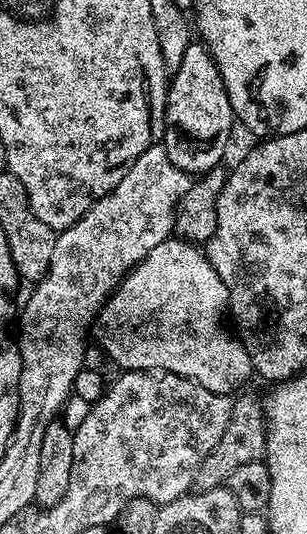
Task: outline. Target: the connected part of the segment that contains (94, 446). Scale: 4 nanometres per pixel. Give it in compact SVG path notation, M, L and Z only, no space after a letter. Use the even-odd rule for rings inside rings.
M131 369L120 375L99 400L92 402L87 419L73 430L75 459L71 469L75 469L75 475L85 475L89 473L89 463L97 463L99 451L113 457L123 455L123 443L127 443L127 459L145 463L145 473L151 477L147 479L151 500L158 506L166 505L194 488L203 459L227 431L233 401L226 394L207 391L207 387L174 373ZM115 435L119 435L119 445L111 443L117 439L103 439Z

